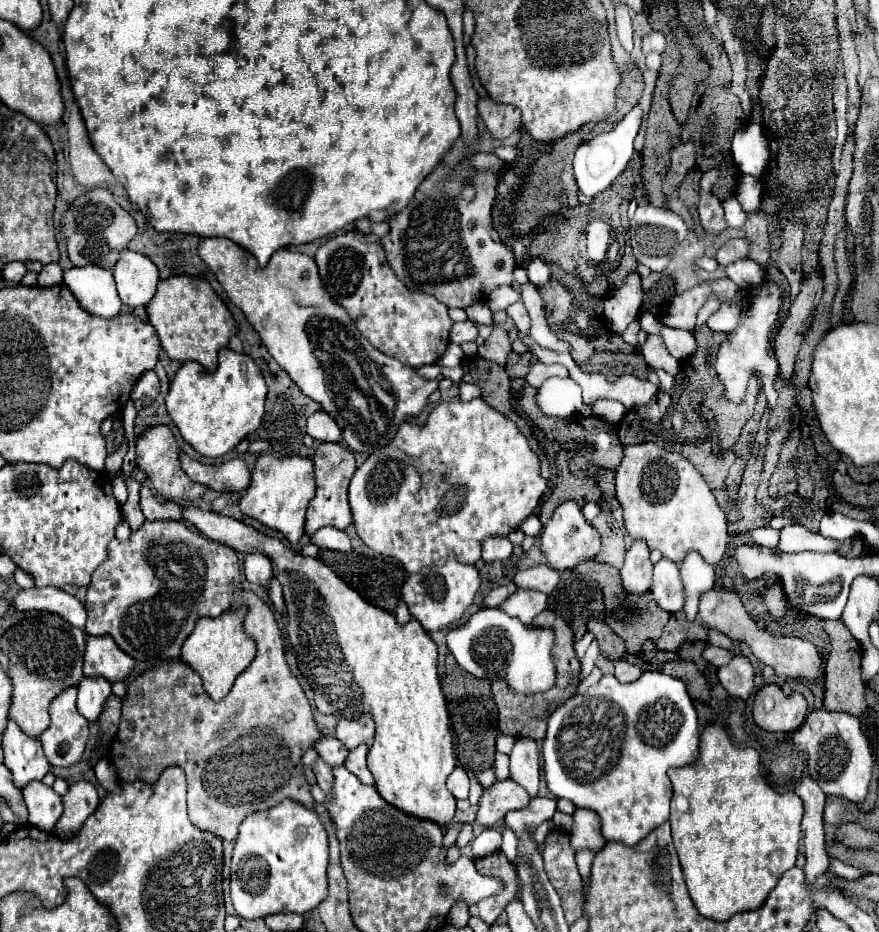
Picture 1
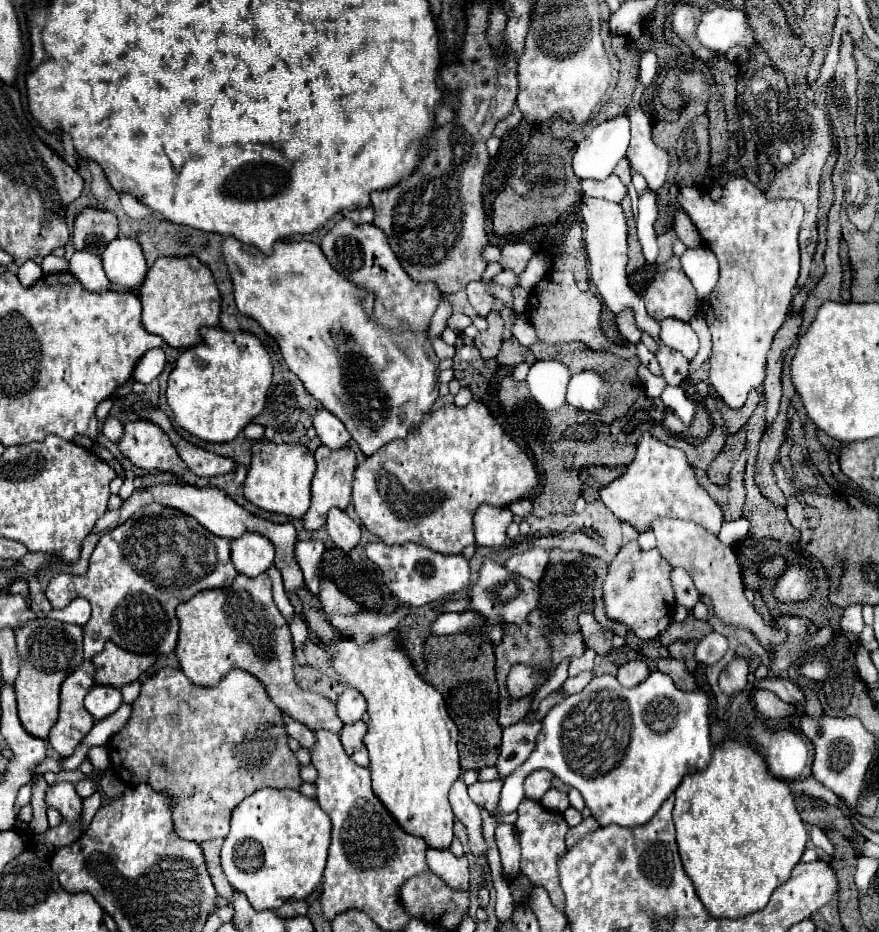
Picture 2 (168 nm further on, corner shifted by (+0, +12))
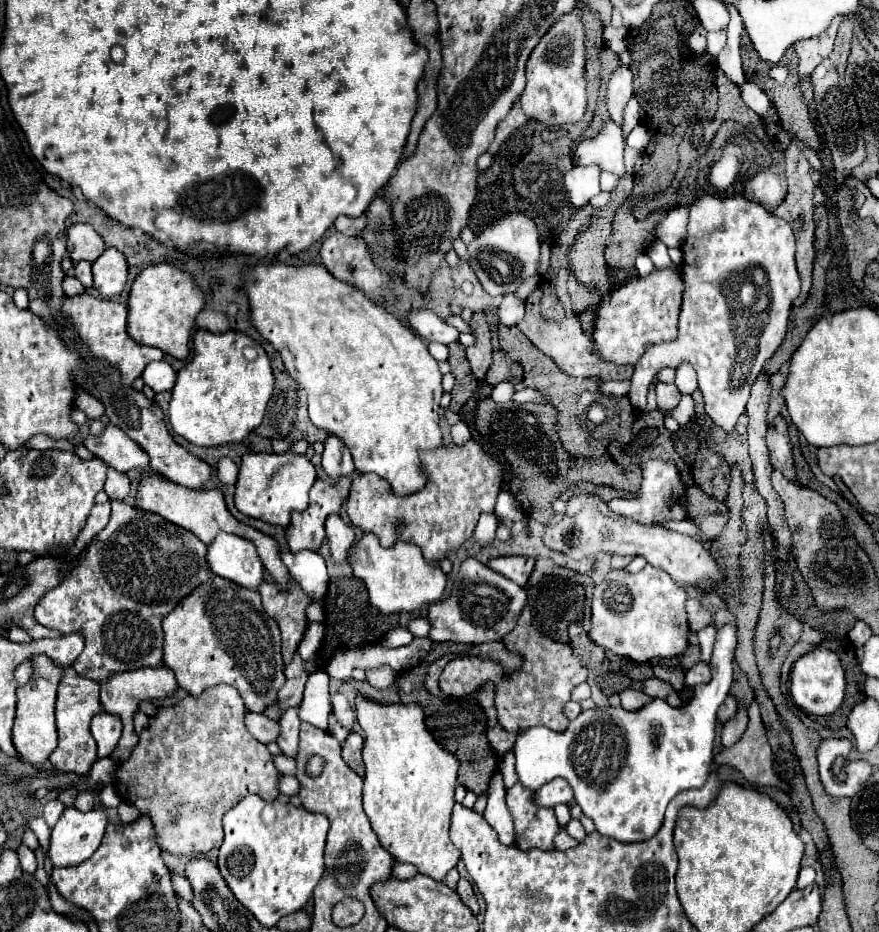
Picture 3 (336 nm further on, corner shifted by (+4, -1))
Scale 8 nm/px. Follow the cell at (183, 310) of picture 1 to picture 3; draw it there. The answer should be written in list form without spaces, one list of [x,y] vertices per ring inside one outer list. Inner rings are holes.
[[[158,264],[158,266],[148,266],[144,268],[138,278],[132,284],[130,298],[128,298],[128,334],[132,340],[144,346],[154,346],[160,348],[164,354],[186,360],[190,354],[190,336],[196,326],[196,316],[204,310],[204,292],[198,288],[194,276],[190,272],[184,272],[172,264]]]

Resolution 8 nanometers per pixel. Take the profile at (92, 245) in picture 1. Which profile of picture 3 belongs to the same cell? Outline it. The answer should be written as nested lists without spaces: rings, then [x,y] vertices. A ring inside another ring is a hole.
[[[74,224],[66,236],[68,236],[68,254],[72,262],[80,260],[94,262],[106,250],[102,236],[90,224]]]

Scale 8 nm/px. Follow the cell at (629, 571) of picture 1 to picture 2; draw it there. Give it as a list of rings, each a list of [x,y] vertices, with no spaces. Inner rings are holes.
[[[630,541],[608,565],[608,575],[602,585],[606,615],[612,621],[626,625],[636,637],[644,641],[656,639],[660,633],[664,633],[664,629],[670,627],[676,609],[670,573],[672,567],[660,557],[660,553],[656,553],[656,549],[642,551],[636,541]]]

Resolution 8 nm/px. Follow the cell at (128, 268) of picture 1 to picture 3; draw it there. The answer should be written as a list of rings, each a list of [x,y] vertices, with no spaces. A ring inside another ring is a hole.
[[[106,248],[104,254],[92,264],[94,288],[104,296],[120,296],[128,282],[128,262],[126,256],[116,248]]]

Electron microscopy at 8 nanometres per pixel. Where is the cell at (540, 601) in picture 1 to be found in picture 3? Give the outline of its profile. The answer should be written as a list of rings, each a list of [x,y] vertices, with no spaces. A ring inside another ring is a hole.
[[[474,558],[462,562],[460,574],[454,580],[452,590],[442,602],[432,604],[428,618],[432,620],[430,638],[434,642],[458,642],[458,644],[484,644],[502,640],[518,622],[522,608],[526,606],[526,590],[508,578],[496,574],[488,566]]]

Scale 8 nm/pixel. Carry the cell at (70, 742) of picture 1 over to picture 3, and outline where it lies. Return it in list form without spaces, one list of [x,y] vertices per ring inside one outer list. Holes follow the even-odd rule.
[[[68,666],[62,674],[62,680],[58,684],[58,700],[56,700],[56,726],[58,726],[58,748],[52,752],[50,762],[58,772],[76,772],[86,774],[92,766],[96,756],[96,740],[90,734],[90,720],[96,712],[102,710],[100,696],[98,696],[100,684],[92,682],[88,678],[82,678],[76,674],[72,666]]]

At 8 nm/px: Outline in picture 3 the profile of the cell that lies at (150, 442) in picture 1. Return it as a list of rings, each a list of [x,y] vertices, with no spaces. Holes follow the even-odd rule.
[[[106,424],[104,434],[98,438],[88,436],[86,448],[118,472],[150,470],[148,456],[140,450],[140,446],[136,446],[136,442],[132,442],[132,438],[128,438],[128,434],[124,434],[114,424]]]

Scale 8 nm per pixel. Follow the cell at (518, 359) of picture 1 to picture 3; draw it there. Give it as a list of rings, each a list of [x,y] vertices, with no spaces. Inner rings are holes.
[[[504,350],[494,352],[494,362],[486,374],[486,384],[496,386],[502,380],[514,380],[520,382],[522,380],[522,366],[514,360],[508,358],[508,354],[504,354]]]

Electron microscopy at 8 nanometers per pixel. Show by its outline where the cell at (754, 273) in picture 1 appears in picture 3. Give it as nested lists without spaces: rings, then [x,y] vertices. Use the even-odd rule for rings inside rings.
[[[656,240],[656,242],[650,246],[648,256],[652,258],[652,262],[654,262],[656,268],[670,268],[676,276],[680,276],[680,266],[678,266],[678,264],[672,264],[672,260],[670,260],[670,256],[668,256],[668,248],[666,248],[660,240]]]

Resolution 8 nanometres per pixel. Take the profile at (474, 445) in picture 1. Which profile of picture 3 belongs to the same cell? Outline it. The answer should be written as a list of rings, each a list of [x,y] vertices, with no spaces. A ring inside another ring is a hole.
[[[470,438],[460,446],[452,442],[424,452],[422,468],[426,486],[408,496],[394,494],[388,482],[380,480],[376,474],[360,474],[352,480],[346,512],[356,528],[372,532],[384,548],[402,540],[422,548],[428,562],[440,562],[472,536],[472,528],[482,512],[494,510],[494,502],[502,490],[504,466]]]

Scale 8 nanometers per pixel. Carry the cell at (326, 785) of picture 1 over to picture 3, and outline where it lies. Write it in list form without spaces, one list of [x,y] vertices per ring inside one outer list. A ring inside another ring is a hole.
[[[250,712],[246,716],[246,728],[248,732],[260,740],[262,744],[270,744],[270,742],[276,742],[278,740],[278,734],[280,734],[280,724],[278,720],[272,720],[268,718],[266,714],[254,714]]]

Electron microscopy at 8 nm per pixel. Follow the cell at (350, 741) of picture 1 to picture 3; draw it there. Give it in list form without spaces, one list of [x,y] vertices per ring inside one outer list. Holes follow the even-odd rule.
[[[334,694],[332,714],[336,716],[336,720],[338,720],[344,728],[352,730],[352,726],[354,726],[354,722],[356,722],[356,712],[354,712],[352,704],[350,704],[342,694]]]

